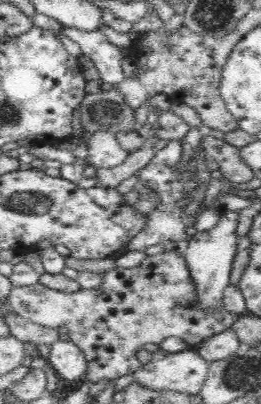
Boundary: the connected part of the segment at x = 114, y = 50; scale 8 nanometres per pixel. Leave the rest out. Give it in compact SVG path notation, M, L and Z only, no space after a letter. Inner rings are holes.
M65 28L62 34L78 43L83 55L93 61L103 82L116 86L126 78L123 59L127 58L127 50L123 52L119 45L109 42L101 29L85 31Z

